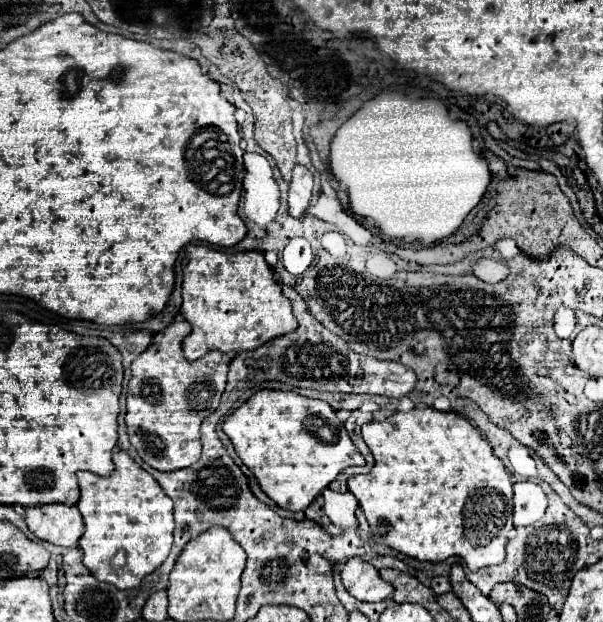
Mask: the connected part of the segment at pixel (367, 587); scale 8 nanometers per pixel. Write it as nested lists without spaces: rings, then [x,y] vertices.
[[[352,558],[344,564],[342,582],[346,592],[362,602],[380,602],[394,592],[394,586],[382,580],[378,570],[362,558]]]

